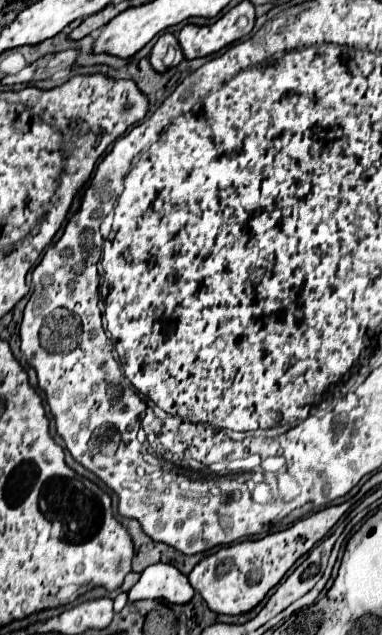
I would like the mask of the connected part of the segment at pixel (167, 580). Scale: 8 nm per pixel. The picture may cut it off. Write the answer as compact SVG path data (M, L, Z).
M157 564L149 566L139 578L139 582L129 590L127 602L137 600L167 600L171 604L187 604L193 598L195 590L189 586L185 574L181 574L175 566Z

